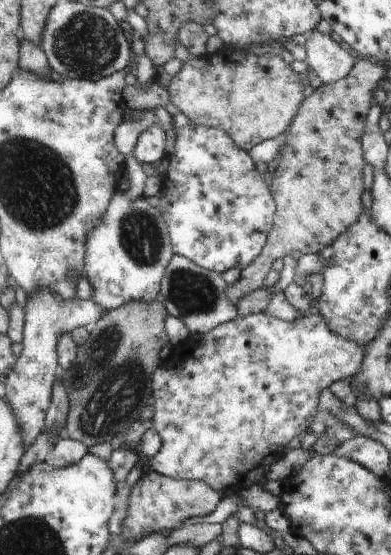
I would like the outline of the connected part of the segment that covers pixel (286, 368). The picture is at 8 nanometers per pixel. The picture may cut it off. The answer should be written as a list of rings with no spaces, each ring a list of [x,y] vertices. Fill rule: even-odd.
[[[264,312],[251,314],[247,318],[238,318],[237,316],[233,321],[220,324],[211,332],[200,334],[198,346],[197,342],[192,341],[193,337],[192,334],[187,338],[191,346],[187,348],[179,364],[160,366],[156,368],[153,375],[152,396],[155,413],[152,427],[157,431],[157,434],[160,434],[162,445],[155,456],[146,460],[146,464],[151,470],[162,475],[177,477],[178,479],[198,480],[217,491],[233,491],[236,494],[256,484],[259,478],[266,476],[274,462],[285,456],[289,440],[293,440],[295,436],[305,432],[309,428],[309,424],[313,422],[313,416],[315,416],[315,412],[318,412],[317,398],[320,398],[319,392],[327,390],[337,380],[351,379],[355,375],[359,375],[367,352],[367,348],[363,348],[357,341],[346,339],[334,333],[321,314],[299,316],[294,321],[283,321]]]

